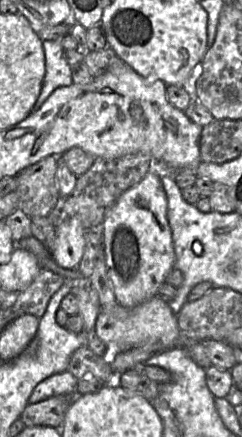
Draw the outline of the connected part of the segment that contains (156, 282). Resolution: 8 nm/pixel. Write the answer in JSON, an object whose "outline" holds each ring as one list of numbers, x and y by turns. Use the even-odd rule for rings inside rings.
{"outline":[[153,169,135,186,120,195,108,210,102,222,103,247,108,277,117,302,125,308,134,308,155,297,161,284,166,282,175,267,176,254,172,231,167,218,168,201,161,177]]}

